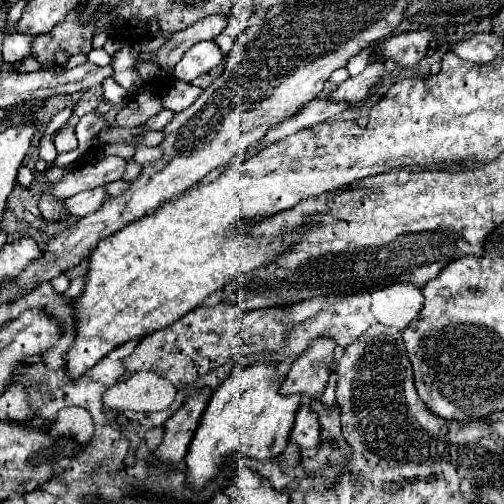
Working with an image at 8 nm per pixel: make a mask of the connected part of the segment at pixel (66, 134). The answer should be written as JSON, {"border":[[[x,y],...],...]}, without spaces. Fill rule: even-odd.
{"border":[[[65,125],[54,136],[53,142],[58,154],[69,152],[78,147],[78,141],[75,136],[75,128],[70,125]]]}

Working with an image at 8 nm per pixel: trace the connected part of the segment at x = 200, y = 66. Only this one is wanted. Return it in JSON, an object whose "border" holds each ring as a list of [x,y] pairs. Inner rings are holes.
{"border":[[[213,40],[199,42],[191,46],[181,58],[181,62],[175,66],[175,78],[193,82],[201,74],[207,74],[213,68],[217,68],[221,62],[223,62],[223,52]]]}

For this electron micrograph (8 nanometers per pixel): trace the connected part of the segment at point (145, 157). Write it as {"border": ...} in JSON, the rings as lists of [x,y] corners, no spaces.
{"border":[[[139,146],[139,148],[135,150],[135,154],[133,154],[133,160],[135,160],[137,164],[141,164],[141,166],[157,164],[161,158],[163,158],[161,146],[153,146],[153,148],[149,148],[149,146]]]}

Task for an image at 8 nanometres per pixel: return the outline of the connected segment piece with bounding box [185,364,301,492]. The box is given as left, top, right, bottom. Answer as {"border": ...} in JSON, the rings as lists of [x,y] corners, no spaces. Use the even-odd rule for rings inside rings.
{"border":[[[253,364],[247,368],[235,368],[233,374],[213,392],[185,456],[185,476],[193,492],[201,492],[221,472],[225,458],[233,452],[263,462],[273,456],[277,458],[287,448],[287,434],[293,426],[301,398],[281,396],[279,384],[281,380],[277,378],[275,366]]]}

